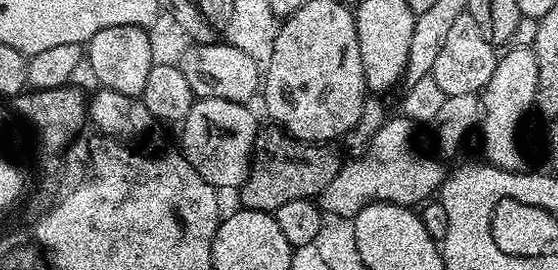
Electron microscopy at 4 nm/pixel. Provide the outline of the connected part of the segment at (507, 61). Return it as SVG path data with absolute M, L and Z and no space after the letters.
M512 45L508 51L496 60L496 68L490 77L490 81L484 86L482 92L482 135L484 131L484 155L487 162L507 171L525 170L524 151L520 148L520 122L524 119L527 111L533 110L536 101L536 90L538 89L538 57L531 46L516 47Z

